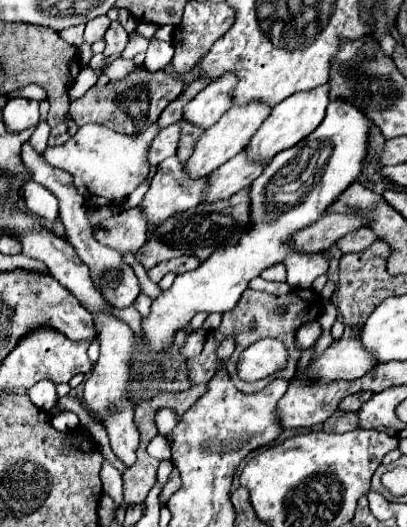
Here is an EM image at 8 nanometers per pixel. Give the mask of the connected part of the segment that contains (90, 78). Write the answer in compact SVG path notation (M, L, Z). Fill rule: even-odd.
M81 71L75 82L73 83L73 87L69 90L69 96L71 100L77 99L77 97L81 97L91 85L95 85L95 81L97 81L97 77L99 77L99 71Z

